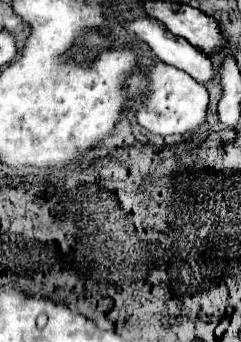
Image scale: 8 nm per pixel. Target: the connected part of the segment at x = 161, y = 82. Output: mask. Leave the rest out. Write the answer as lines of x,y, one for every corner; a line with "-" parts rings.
153,61
149,81
151,81
151,93
147,95
145,103
137,109
137,123
141,127
149,129
151,133
167,137
167,135
185,135
205,123
209,107
209,93
205,85
197,83
185,71
165,65
161,61

